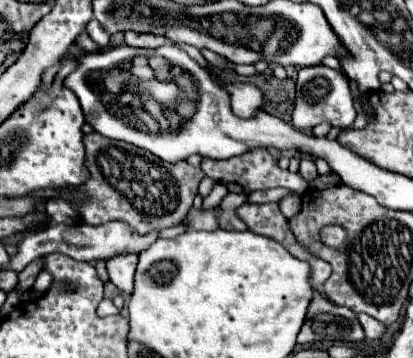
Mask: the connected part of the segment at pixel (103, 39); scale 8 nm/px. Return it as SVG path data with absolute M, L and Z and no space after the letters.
M91 19L91 21L87 23L87 33L89 33L89 37L91 37L95 43L99 43L101 47L107 47L107 45L109 45L109 35L101 29L101 25L99 25L95 19Z

